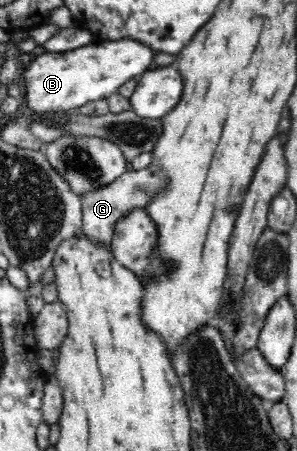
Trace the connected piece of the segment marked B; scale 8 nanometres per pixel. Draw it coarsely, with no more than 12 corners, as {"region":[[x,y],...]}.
{"region":[[95,42],[26,60],[27,107],[55,118],[106,100],[154,52]]}

